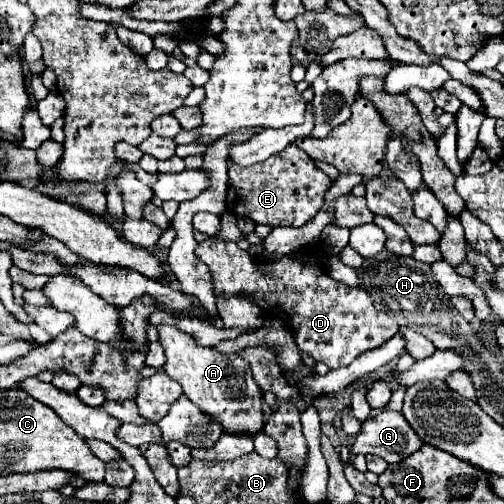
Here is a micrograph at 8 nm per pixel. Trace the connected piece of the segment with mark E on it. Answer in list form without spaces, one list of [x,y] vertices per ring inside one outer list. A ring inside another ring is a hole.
[[[289,145],[281,151],[281,155],[273,155],[273,159],[267,159],[265,163],[255,163],[249,167],[229,163],[227,211],[235,217],[249,217],[255,223],[265,223],[271,227],[301,227],[317,215],[331,183],[331,177],[319,171],[305,151]]]

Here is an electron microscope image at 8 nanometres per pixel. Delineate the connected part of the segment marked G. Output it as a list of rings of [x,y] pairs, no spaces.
[[[383,411],[367,419],[355,437],[353,453],[377,455],[389,465],[399,463],[421,447],[419,435],[409,427],[405,417],[395,411]]]

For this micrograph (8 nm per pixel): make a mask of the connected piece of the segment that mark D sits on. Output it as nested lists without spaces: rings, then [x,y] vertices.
[[[213,237],[199,243],[195,255],[209,267],[215,295],[249,297],[265,315],[281,319],[287,327],[291,327],[299,349],[315,361],[325,363],[329,369],[349,365],[355,357],[381,347],[399,331],[399,325],[389,315],[373,307],[365,289],[339,283],[331,279],[323,267],[305,263],[309,257],[307,249],[293,251],[291,255],[269,263],[251,259],[251,255],[239,249],[233,241]]]

